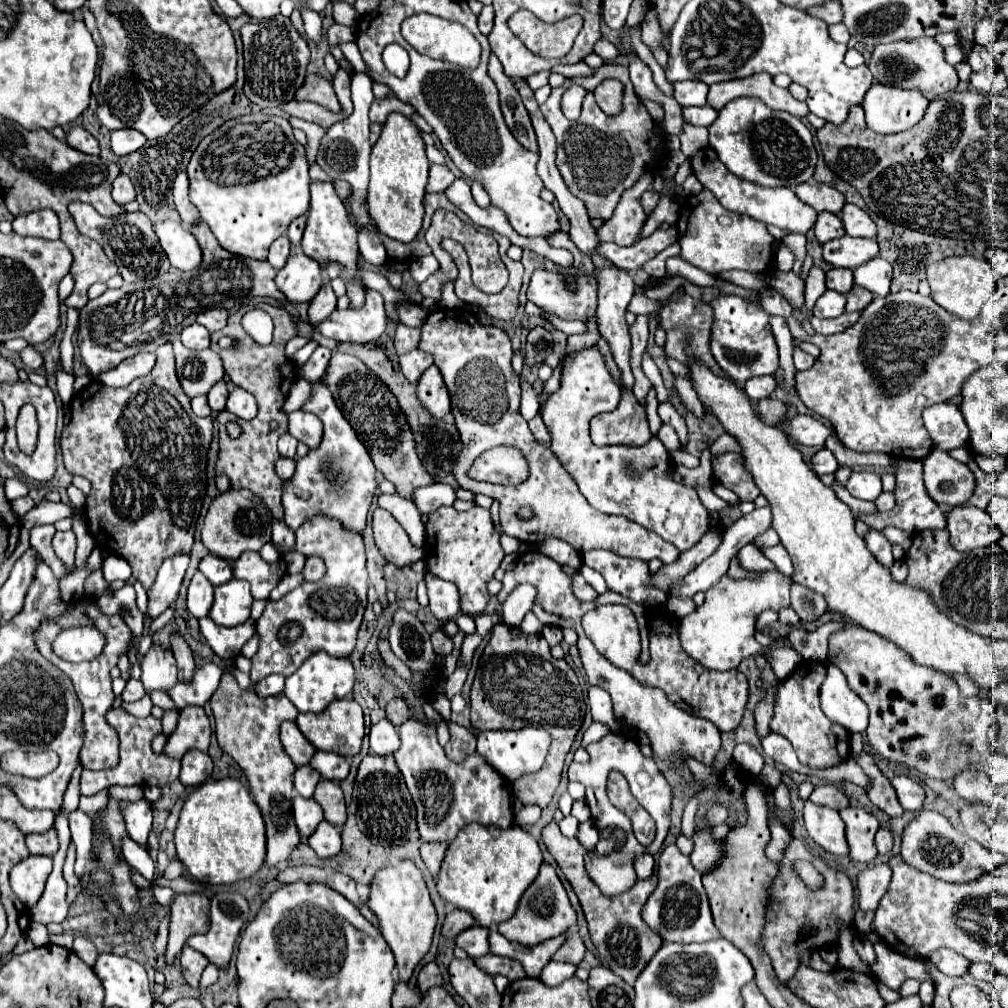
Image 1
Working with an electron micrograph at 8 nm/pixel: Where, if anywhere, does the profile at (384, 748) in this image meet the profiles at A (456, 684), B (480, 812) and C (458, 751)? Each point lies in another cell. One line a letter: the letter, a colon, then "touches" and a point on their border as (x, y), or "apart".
A: apart
B: touches (399, 740)
C: apart

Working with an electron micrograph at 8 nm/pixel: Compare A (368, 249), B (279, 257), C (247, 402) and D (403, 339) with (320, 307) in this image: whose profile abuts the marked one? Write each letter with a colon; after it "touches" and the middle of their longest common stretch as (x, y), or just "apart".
A: apart
B: apart
C: apart
D: apart

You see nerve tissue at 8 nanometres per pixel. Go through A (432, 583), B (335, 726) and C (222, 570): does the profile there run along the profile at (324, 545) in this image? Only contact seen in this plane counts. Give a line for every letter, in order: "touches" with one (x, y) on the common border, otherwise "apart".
A: apart
B: apart
C: apart

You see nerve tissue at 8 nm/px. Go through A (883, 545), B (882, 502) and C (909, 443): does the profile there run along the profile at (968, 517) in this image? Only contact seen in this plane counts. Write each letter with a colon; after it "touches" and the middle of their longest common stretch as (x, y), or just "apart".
A: apart
B: apart
C: apart

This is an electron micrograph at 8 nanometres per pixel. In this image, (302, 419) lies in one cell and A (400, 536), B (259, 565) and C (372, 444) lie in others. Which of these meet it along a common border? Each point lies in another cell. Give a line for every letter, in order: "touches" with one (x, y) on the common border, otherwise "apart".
A: apart
B: apart
C: apart

